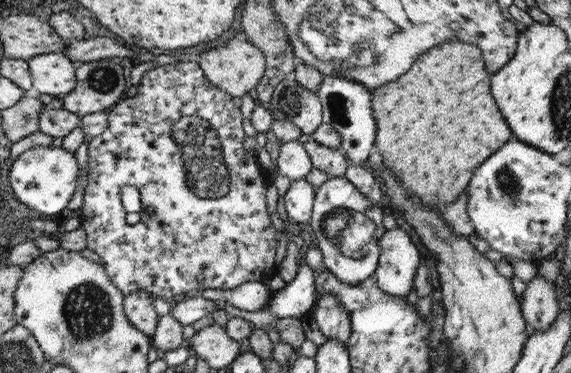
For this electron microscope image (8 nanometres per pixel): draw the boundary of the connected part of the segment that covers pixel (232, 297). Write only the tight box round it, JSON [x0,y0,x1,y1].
[198,281,272,311]

